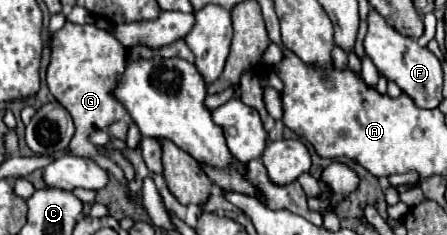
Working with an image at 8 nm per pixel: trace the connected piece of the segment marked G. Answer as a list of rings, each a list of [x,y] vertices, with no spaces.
[[[67,20],[60,30],[52,34],[50,64],[46,70],[50,94],[70,112],[76,126],[76,134],[70,142],[70,152],[74,156],[96,160],[104,170],[112,172],[122,186],[126,184],[122,170],[108,158],[98,156],[96,146],[90,142],[90,134],[94,130],[108,128],[112,122],[126,116],[124,104],[120,104],[120,100],[112,96],[112,88],[116,88],[116,80],[120,80],[120,72],[124,72],[126,56],[126,46],[122,46],[112,36],[112,32],[100,30],[94,24],[78,25]]]

